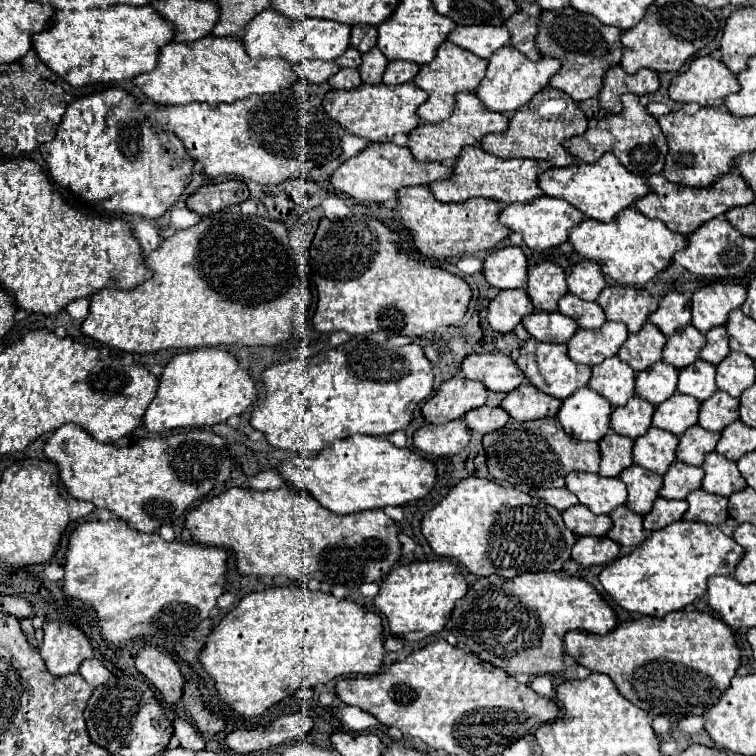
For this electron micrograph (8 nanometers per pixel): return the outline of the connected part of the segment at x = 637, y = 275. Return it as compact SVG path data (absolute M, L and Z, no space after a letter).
M628 208L612 222L584 220L580 226L572 228L570 242L582 258L600 262L604 274L614 282L622 286L642 286L672 264L672 254L688 246L688 236L672 232L664 222L650 220L636 208Z

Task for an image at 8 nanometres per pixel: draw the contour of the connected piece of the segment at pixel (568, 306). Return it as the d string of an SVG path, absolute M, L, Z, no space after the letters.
M566 294L560 302L560 312L574 318L580 328L600 328L606 322L604 310L596 302L586 302L582 298L576 298L574 294Z

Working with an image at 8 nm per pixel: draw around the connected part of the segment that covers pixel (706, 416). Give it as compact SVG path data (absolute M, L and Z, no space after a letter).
M718 390L714 396L702 402L698 424L706 430L722 432L728 424L740 418L738 408L740 408L740 398L732 398L730 394Z

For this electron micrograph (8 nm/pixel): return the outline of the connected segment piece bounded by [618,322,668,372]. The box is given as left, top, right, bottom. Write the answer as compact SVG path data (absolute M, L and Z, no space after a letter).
M646 322L638 334L628 336L628 342L624 342L620 348L618 358L628 362L636 372L648 370L662 360L662 348L666 340L668 338L652 322Z

